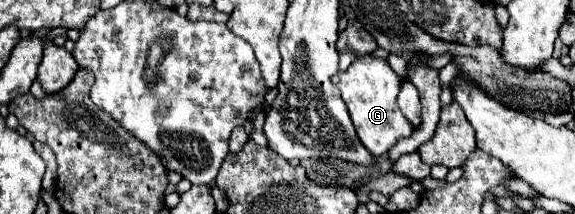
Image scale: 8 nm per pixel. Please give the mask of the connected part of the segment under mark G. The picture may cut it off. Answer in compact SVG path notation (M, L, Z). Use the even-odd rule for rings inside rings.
M362 56L356 58L346 72L338 72L332 82L340 88L342 100L350 112L350 118L354 122L356 134L360 142L368 148L372 156L386 154L400 138L406 138L412 134L412 124L408 118L400 112L396 104L396 96L400 92L400 80L392 72L386 60L374 58L374 56Z

